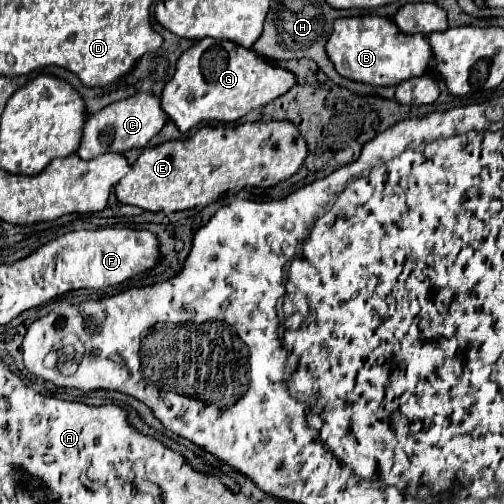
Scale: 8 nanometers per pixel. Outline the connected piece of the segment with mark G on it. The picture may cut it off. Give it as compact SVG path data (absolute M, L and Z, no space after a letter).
M204 38L180 56L172 82L164 88L162 110L186 132L200 122L236 122L252 110L284 96L296 84L296 76L272 64L254 50L246 50L236 42Z

